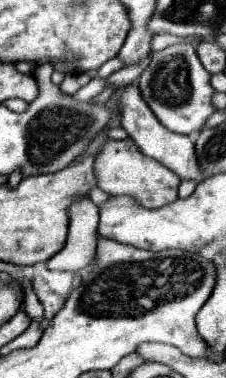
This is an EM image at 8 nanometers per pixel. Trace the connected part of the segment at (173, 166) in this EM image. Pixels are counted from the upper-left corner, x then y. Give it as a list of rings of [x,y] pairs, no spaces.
[[[130,84],[124,88],[120,100],[118,100],[118,108],[120,108],[120,122],[122,122],[122,128],[130,134],[130,138],[136,142],[136,146],[140,148],[142,154],[158,160],[160,164],[164,164],[166,168],[170,168],[172,172],[176,172],[182,180],[196,180],[196,182],[202,182],[204,176],[198,168],[198,162],[196,162],[196,154],[194,154],[194,142],[184,136],[184,134],[174,134],[170,130],[166,130],[158,118],[154,116],[154,112],[148,108],[148,104],[144,102],[142,94],[140,94],[140,88],[136,84]]]

